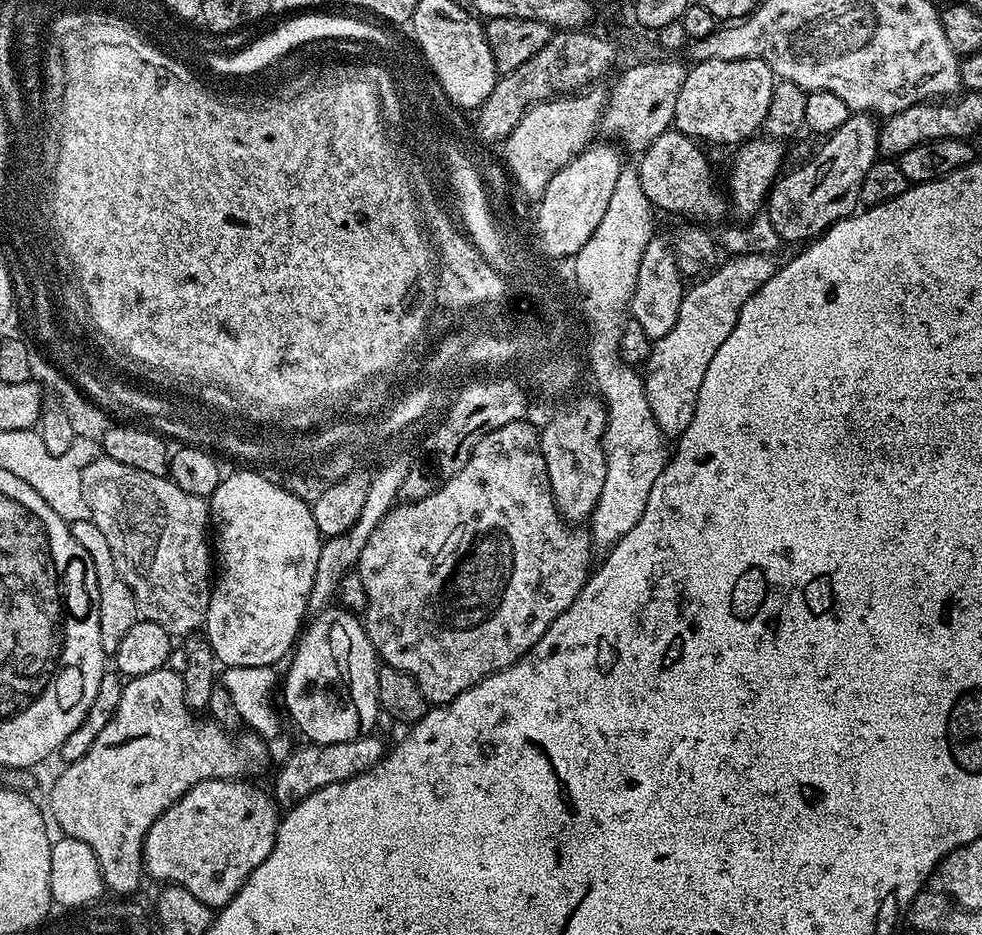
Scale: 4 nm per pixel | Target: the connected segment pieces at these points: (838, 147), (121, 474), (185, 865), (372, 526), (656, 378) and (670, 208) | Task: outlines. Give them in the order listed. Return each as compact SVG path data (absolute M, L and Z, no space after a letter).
M853 113L849 118L827 137L816 156L804 166L787 174L783 173L772 185L766 201L766 215L768 216L776 234L783 243L808 242L816 239L824 229L831 227L840 220L853 215L860 204L862 181L870 166L879 157L877 134L879 125L867 113Z
M93 458L82 470L82 498L86 498L88 515L102 530L114 554L118 574L130 586L136 599L137 613L150 622L158 622L174 638L199 633L208 616L212 584L208 571L213 571L210 559L210 504L205 497L186 494L168 476L155 476L122 466L107 458Z
M203 780L198 782L178 802L174 802L150 826L144 839L144 871L149 877L164 880L165 885L177 884L190 890L198 902L219 910L236 897L248 876L264 859L276 841L278 805L271 795L260 788L238 780Z
M395 458L388 461L387 464L377 467L371 473L366 503L364 503L357 521L348 528L348 532L327 537L321 543L318 554L318 570L314 570L314 586L310 586L309 613L319 614L336 600L336 591L342 578L346 578L346 574L353 572L359 565L362 550L366 547L366 542L370 542L370 534L374 534L374 530L378 530L378 522L382 522L382 518L386 518L389 510L395 508L400 500L402 482L408 479L408 465L407 459Z
M766 253L733 255L731 259L725 264L723 261L718 270L705 275L699 282L693 283L696 284L693 288L691 285L685 291L682 306L678 310L678 322L674 322L674 330L670 330L670 334L655 341L646 357L648 372L643 373L646 398L649 399L650 410L665 437L678 438L690 426L703 379L706 378L706 368L710 366L714 354L718 354L718 346L722 346L722 342L730 338L730 330L734 330L742 306L746 306L748 299L776 273L778 267L777 257Z
M669 130L663 132L658 138L654 138L654 142L645 148L639 157L638 171L640 181L642 182L642 190L646 190L646 198L650 198L650 202L661 213L673 212L676 216L690 216L696 222L708 222L704 220L720 220L728 212L728 204L724 201L724 196L720 192L716 192L716 188L712 185L712 168L708 165L706 157L700 153L701 145L693 140L690 136L683 136L680 132Z

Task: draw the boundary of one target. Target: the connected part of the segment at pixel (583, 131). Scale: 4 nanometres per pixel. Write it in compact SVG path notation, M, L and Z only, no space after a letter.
M589 86L575 94L553 96L527 108L514 130L502 141L503 167L529 201L539 201L550 178L593 143L606 103L605 89Z

